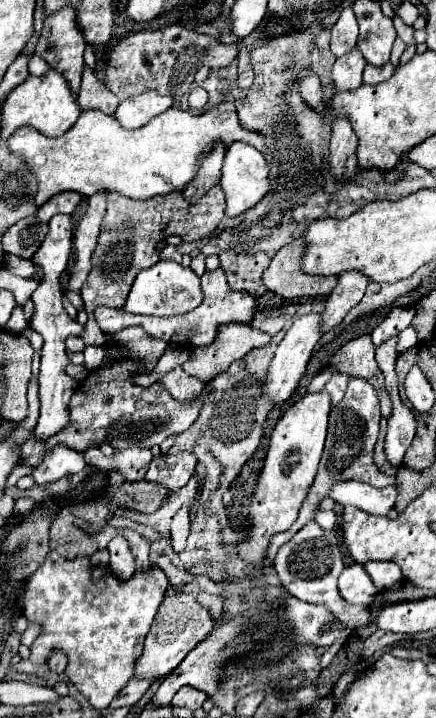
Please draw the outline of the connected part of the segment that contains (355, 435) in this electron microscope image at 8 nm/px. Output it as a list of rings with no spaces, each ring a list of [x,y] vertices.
[[[350,377],[344,399],[330,409],[326,447],[324,447],[324,453],[322,453],[314,483],[308,489],[308,495],[306,495],[304,505],[300,509],[300,517],[298,517],[296,525],[292,525],[292,531],[284,531],[284,533],[278,533],[276,537],[272,537],[272,545],[268,547],[268,563],[272,563],[272,557],[276,555],[278,547],[284,545],[296,533],[296,529],[300,529],[300,525],[306,525],[308,521],[314,519],[314,515],[318,511],[318,503],[324,499],[324,493],[332,487],[332,481],[358,479],[358,481],[370,483],[372,487],[378,487],[378,489],[390,487],[390,485],[396,483],[396,477],[384,475],[376,467],[376,463],[372,459],[374,443],[378,439],[378,421],[380,421],[380,405],[378,405],[376,389],[362,377]]]

